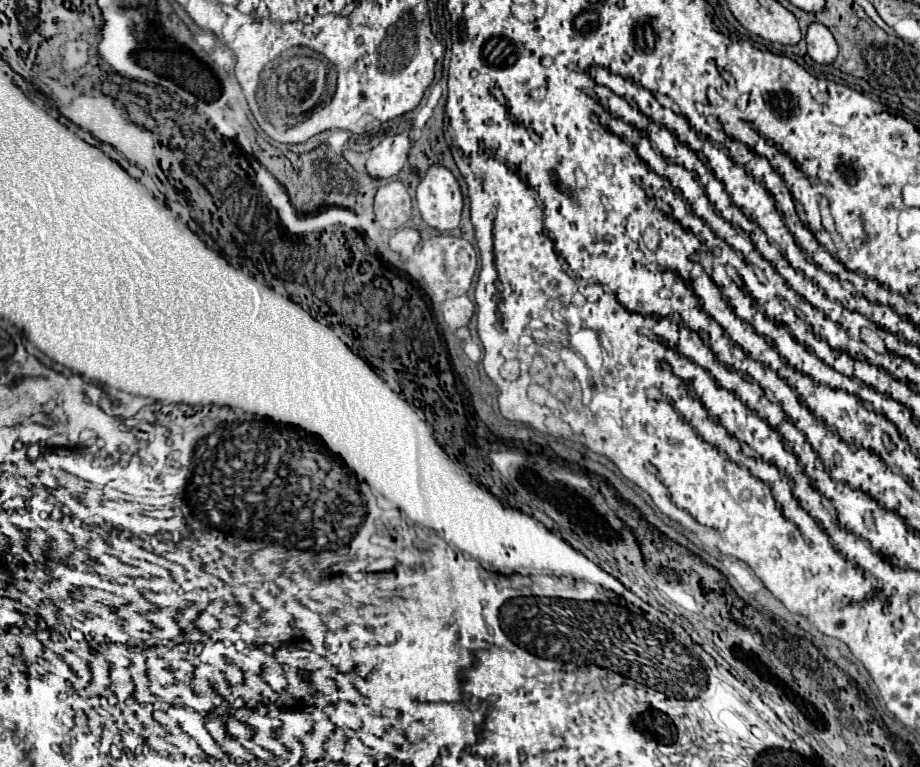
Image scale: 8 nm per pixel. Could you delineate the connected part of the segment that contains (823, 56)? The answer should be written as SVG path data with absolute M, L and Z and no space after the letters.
M817 22L809 24L805 42L807 42L807 54L811 56L811 60L819 64L831 64L835 60L837 42L829 32L829 28L825 28L823 24L817 24Z

